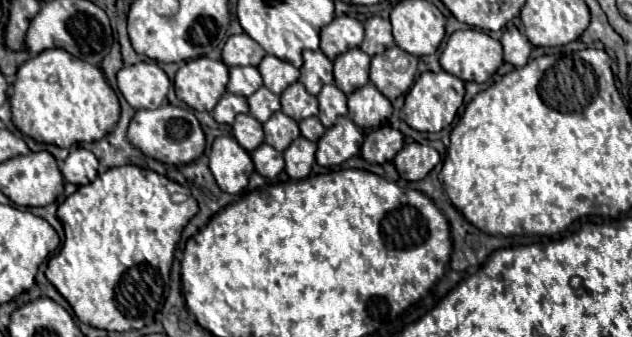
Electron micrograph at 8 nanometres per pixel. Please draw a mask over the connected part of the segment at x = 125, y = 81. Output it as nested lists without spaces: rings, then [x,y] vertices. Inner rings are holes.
[[[139,62],[125,66],[117,72],[117,84],[123,98],[135,108],[159,108],[169,92],[169,78],[157,66],[149,62]]]

